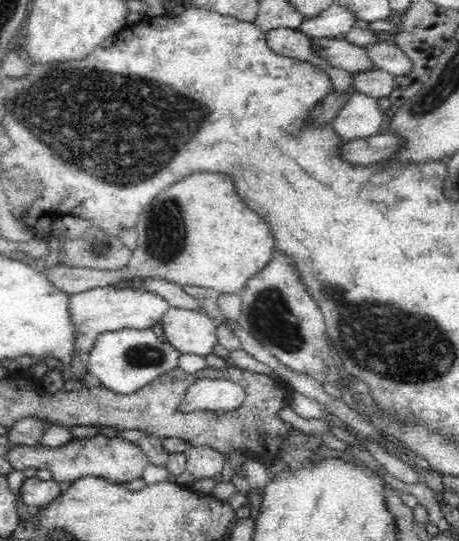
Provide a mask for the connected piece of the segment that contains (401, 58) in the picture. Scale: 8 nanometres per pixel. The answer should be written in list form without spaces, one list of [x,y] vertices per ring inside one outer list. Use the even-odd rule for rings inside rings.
[[[385,36],[380,37],[377,42],[369,43],[365,47],[367,57],[377,69],[384,70],[394,76],[403,76],[411,70],[411,61],[403,54],[403,51],[389,42]]]

